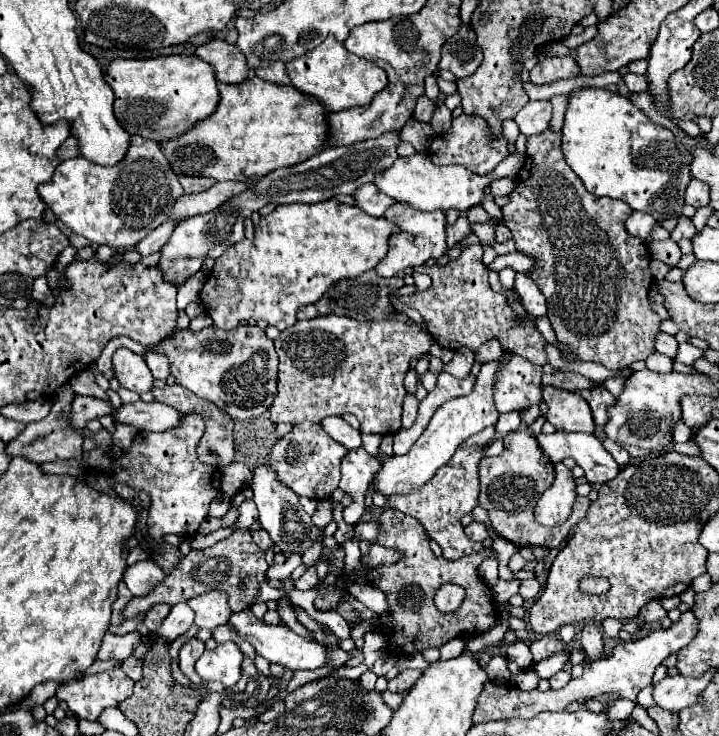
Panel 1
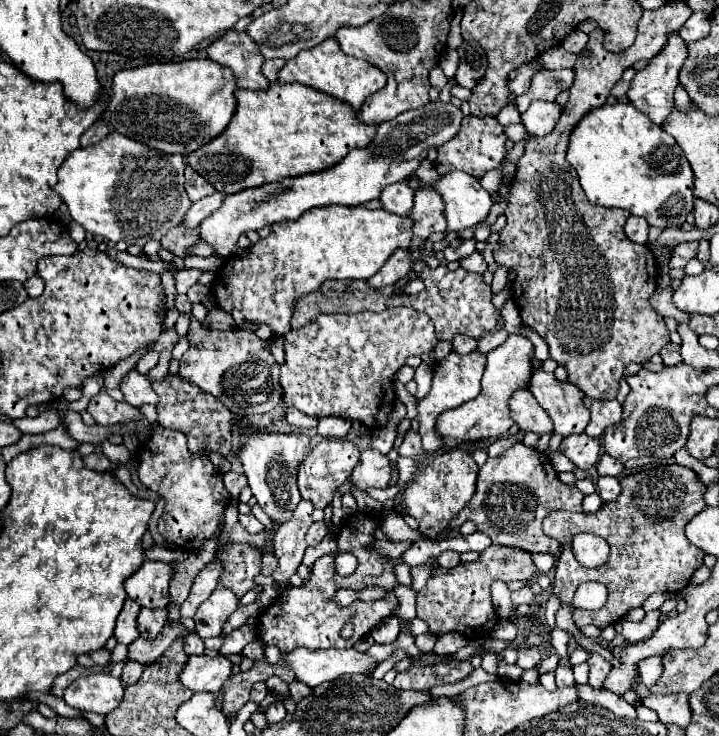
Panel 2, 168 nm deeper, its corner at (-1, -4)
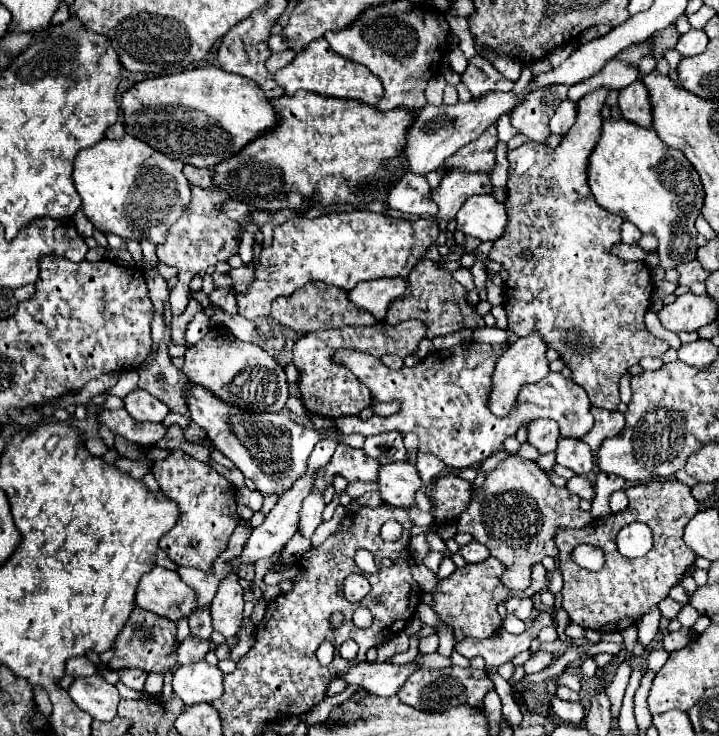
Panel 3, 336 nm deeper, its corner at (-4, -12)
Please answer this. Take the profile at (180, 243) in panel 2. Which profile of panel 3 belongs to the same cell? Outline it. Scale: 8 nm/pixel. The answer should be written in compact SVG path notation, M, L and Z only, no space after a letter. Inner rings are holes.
M191 186L191 202L185 206L183 216L179 216L177 222L169 228L165 242L157 246L157 258L163 264L173 264L173 268L177 268L177 272L179 272L179 278L177 278L179 282L169 296L169 304L171 304L171 310L175 316L185 312L185 308L189 304L189 282L191 282L191 278L195 274L205 272L211 264L215 266L217 262L227 262L239 250L243 228L239 222L229 220L221 212L225 198L227 198L227 194L221 188Z

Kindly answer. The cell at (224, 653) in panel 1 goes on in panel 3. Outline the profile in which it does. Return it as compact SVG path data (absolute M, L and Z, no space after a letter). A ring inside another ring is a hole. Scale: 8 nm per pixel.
M207 662L179 666L173 676L173 692L187 706L213 702L223 694L223 674L217 666L211 666Z

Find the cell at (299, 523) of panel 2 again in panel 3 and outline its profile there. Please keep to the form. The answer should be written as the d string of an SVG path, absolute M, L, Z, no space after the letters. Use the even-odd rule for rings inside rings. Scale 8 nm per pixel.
M313 492L307 496L307 500L303 502L303 510L301 510L301 526L299 530L303 532L305 538L311 538L315 528L323 522L323 508L325 508L325 502L323 502L323 494L321 492Z

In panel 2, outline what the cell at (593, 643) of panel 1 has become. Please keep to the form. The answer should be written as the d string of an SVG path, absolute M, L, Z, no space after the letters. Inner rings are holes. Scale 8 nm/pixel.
M590 652L590 658L588 658L588 666L590 666L590 680L588 684L592 688L600 688L602 686L602 680L608 676L610 672L610 664L606 662L604 656L600 656L598 652Z

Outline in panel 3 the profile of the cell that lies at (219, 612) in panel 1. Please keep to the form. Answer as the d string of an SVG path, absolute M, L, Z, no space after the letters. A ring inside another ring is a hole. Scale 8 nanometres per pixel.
M231 572L221 584L211 602L213 628L221 632L225 638L235 636L241 620L243 620L243 588L239 584L239 576Z

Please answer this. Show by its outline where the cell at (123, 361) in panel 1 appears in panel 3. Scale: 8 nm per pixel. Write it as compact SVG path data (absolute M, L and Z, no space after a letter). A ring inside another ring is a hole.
M139 388L125 396L123 402L125 402L123 408L137 422L163 422L165 416L169 414L169 408L163 402L159 402L155 396L149 396L149 392Z

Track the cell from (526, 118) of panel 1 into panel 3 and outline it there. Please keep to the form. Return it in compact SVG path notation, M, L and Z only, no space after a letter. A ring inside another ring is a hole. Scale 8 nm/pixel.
M563 100L549 122L551 134L561 134L561 136L567 134L569 128L575 124L575 118L577 118L577 102Z

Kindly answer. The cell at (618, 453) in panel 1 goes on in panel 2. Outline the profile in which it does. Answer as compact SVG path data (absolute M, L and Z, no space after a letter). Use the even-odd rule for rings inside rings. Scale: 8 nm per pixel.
M602 454L598 464L596 464L596 470L602 476L620 476L624 472L624 464L610 454Z

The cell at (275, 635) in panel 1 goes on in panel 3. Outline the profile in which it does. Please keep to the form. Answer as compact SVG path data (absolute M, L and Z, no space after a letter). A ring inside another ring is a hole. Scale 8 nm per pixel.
M417 660L409 664L393 664L393 662L361 662L351 668L349 674L341 676L345 682L357 688L365 688L375 696L393 696L405 684L405 680L419 670L421 664Z

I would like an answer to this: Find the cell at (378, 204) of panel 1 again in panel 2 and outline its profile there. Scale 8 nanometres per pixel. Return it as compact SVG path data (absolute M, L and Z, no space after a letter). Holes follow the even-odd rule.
M402 182L402 184L390 184L390 186L386 186L380 192L378 200L382 202L382 208L386 212L404 216L412 208L412 198L414 198L414 192L410 192L410 188Z

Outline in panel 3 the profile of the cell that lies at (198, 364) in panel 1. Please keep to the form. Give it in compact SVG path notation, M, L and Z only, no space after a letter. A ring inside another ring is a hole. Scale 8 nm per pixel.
M213 326L203 340L187 348L183 372L195 384L205 384L205 388L221 396L221 400L229 400L229 404L237 404L239 408L249 408L249 412L279 412L289 398L287 378L277 360L269 358L259 346L229 336L225 326Z

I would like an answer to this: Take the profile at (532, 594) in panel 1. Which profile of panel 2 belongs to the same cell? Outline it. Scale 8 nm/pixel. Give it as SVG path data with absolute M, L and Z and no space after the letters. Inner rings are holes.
M530 586L512 592L512 602L514 602L514 606L518 606L518 604L532 604L532 600L534 600L534 592L530 590Z

